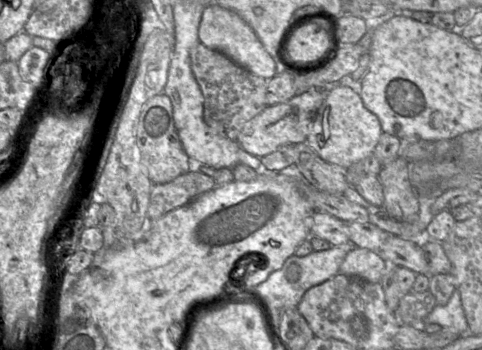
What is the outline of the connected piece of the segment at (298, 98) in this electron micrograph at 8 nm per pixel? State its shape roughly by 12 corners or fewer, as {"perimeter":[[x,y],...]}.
{"perimeter":[[305,91],[266,106],[237,142],[264,157],[306,142],[326,96]]}

